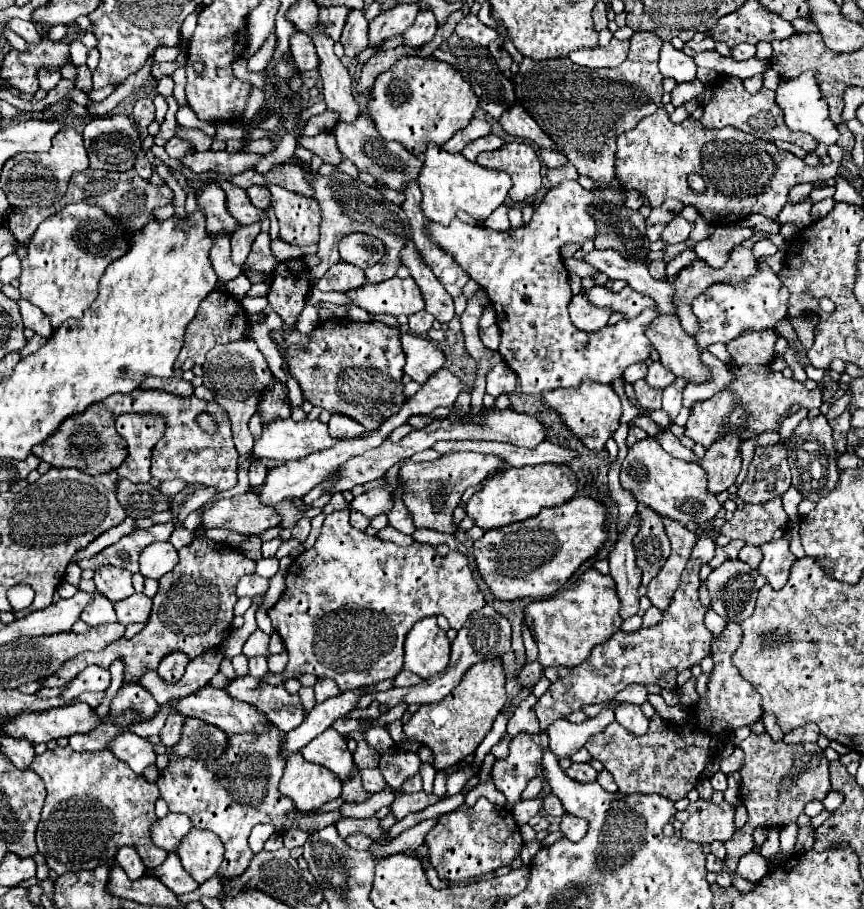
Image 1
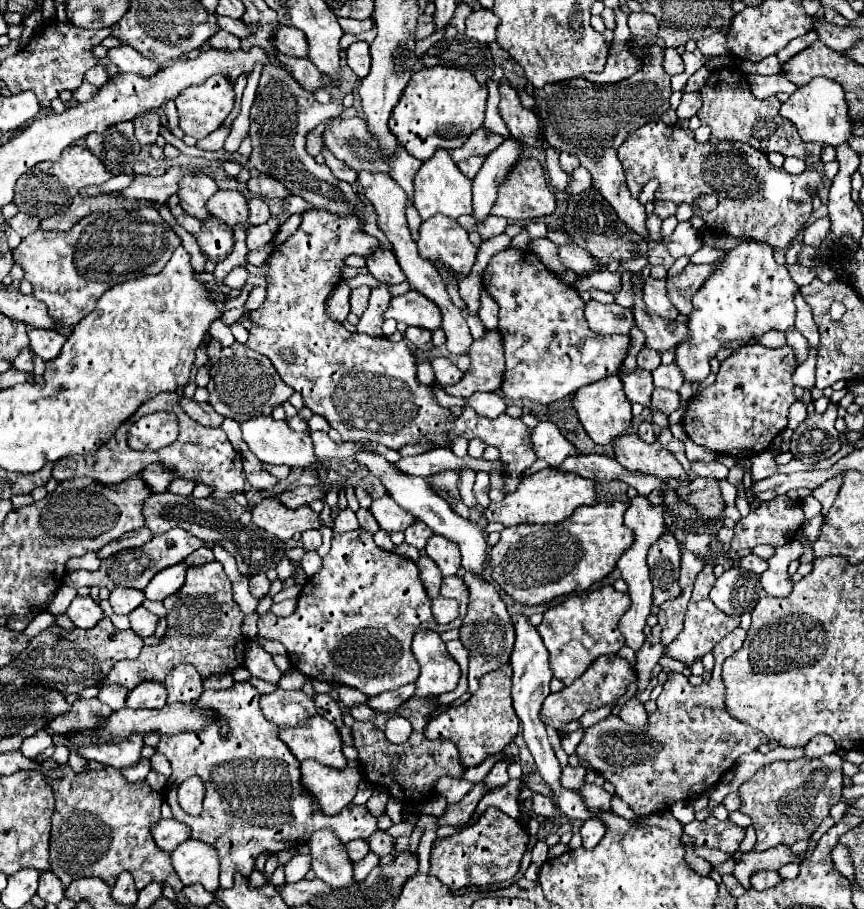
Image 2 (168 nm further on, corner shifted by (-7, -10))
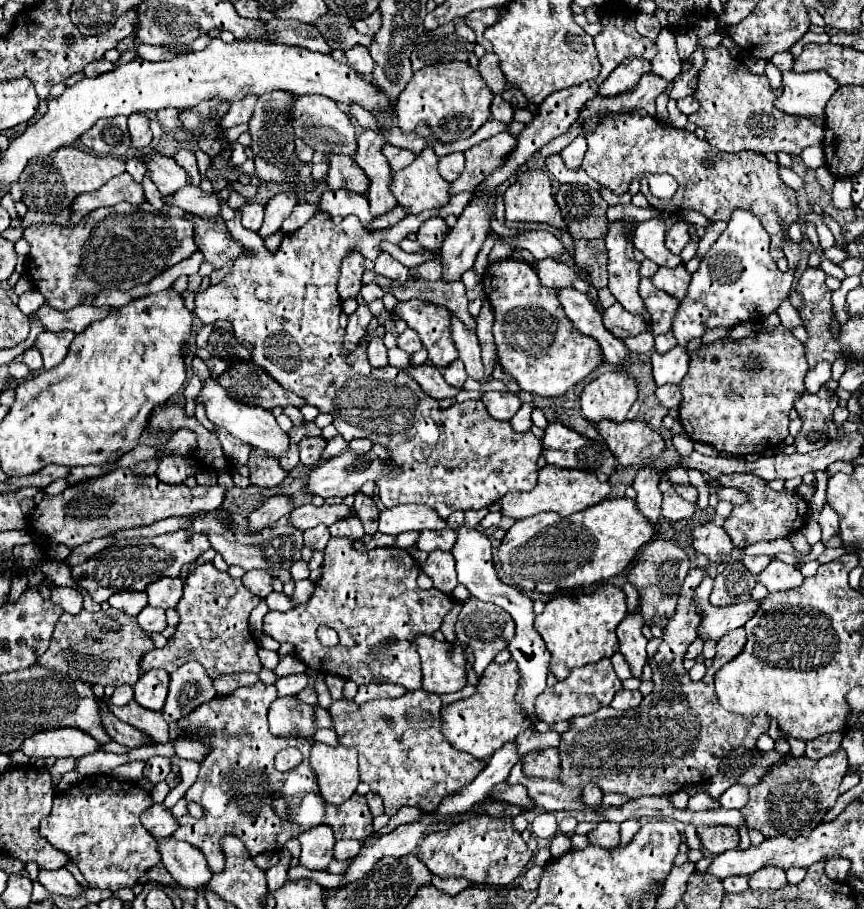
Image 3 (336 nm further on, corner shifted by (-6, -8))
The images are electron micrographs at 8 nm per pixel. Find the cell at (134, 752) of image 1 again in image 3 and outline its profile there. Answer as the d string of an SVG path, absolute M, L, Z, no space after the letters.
M52 729L52 731L32 735L28 741L24 741L20 749L28 757L76 757L78 759L100 751L102 743L98 743L90 733L80 733L80 729Z

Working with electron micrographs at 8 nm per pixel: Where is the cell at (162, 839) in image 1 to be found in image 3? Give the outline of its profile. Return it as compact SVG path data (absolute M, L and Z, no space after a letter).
M156 803L148 811L144 811L140 821L146 827L146 831L152 837L156 837L158 841L172 837L172 833L176 831L176 819L172 817L172 813L162 803Z

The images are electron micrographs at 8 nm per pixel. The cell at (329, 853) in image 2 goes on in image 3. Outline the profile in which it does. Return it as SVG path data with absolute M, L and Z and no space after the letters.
M320 825L314 827L306 833L302 833L300 837L300 845L302 845L302 855L300 855L300 865L308 867L308 869L328 869L328 865L332 863L332 849L334 849L334 833L332 827L328 825Z

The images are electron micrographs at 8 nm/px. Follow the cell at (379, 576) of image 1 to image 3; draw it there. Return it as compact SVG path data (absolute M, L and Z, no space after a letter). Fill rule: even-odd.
M332 537L324 549L324 565L322 565L322 577L316 583L316 589L312 597L286 613L280 611L268 611L264 617L264 633L274 637L278 643L292 643L296 657L310 669L322 673L332 673L342 679L350 679L356 685L368 685L368 683L398 683L406 689L414 691L420 689L422 671L420 671L420 657L416 653L414 637L418 633L432 635L440 629L444 615L450 613L454 607L454 599L446 593L440 593L438 589L422 591L416 585L418 577L418 563L414 557L396 547L374 547L366 551L356 551L356 539L350 537ZM328 625L334 627L340 643L334 649L326 649L316 639L316 627Z

